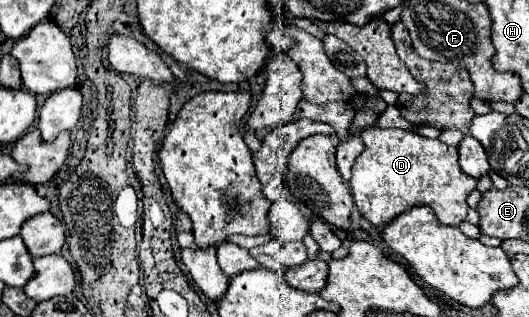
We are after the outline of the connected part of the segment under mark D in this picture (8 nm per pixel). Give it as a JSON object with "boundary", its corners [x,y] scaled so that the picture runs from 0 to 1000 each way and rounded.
{"boundary":[[[696,401],[681,420],[688,476],[673,495],[662,565],[662,609],[681,672],[711,716],[726,716],[783,647],[817,653],[824,691],[839,710],[866,713],[881,672],[885,609],[900,590],[900,565],[866,527],[866,470],[828,438],[809,438],[779,413]]]}

